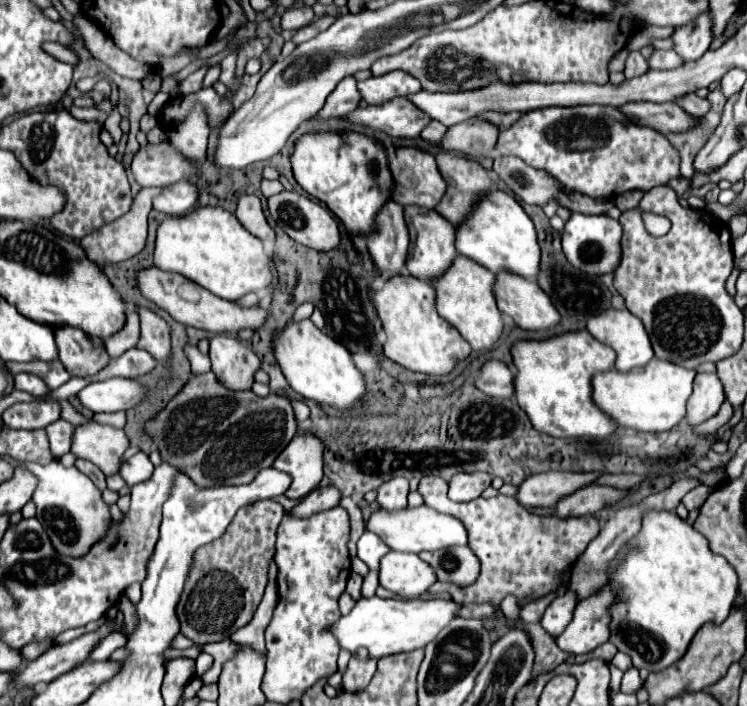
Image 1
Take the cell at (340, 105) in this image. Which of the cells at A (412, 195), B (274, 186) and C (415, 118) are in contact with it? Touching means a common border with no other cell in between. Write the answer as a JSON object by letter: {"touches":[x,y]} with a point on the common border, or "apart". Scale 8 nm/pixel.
{"A":"apart","B":"apart","C":{"touches":[350,111]}}

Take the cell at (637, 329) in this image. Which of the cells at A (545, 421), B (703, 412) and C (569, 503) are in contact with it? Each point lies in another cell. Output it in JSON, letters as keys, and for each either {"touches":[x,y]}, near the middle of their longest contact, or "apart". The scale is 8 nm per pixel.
{"A":{"touches":[604,344]},"B":"apart","C":"apart"}

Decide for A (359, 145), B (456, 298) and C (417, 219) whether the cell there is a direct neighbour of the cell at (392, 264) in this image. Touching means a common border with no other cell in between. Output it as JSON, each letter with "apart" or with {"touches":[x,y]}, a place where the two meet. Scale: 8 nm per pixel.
{"A":{"touches":[377,217]},"B":"apart","C":{"touches":[410,238]}}

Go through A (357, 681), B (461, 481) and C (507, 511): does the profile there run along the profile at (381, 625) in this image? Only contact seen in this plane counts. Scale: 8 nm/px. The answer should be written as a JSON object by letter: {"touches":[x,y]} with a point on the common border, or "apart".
{"A":{"touches":[367,654]},"B":"apart","C":{"touches":[454,600]}}

